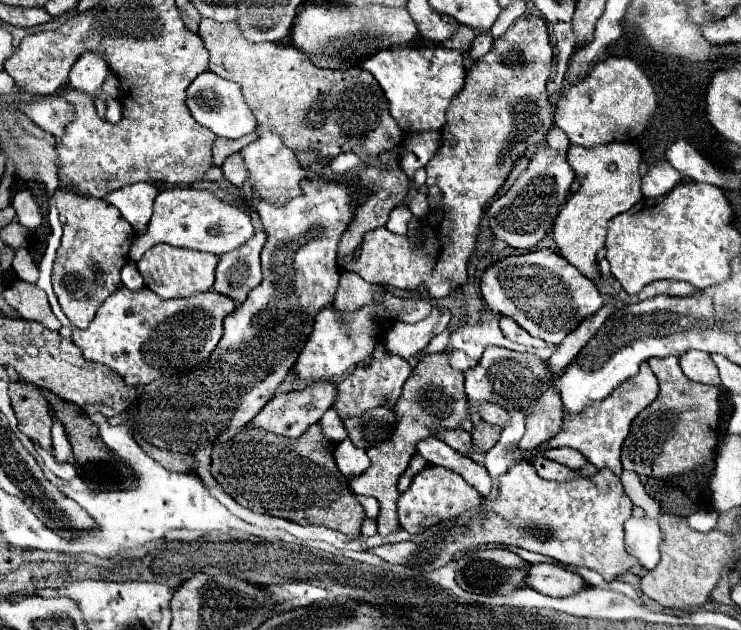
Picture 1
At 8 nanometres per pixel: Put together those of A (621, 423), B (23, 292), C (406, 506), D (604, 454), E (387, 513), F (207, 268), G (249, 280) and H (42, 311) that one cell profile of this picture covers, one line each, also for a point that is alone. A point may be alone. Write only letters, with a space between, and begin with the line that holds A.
A D
B H
C
E
F
G

